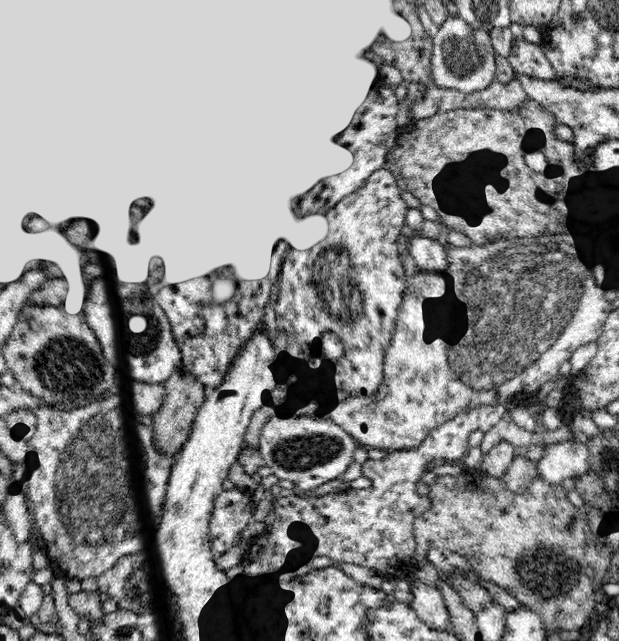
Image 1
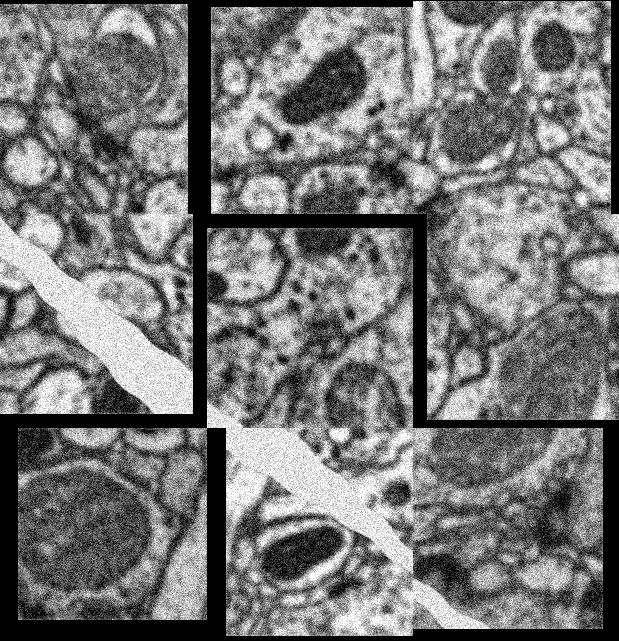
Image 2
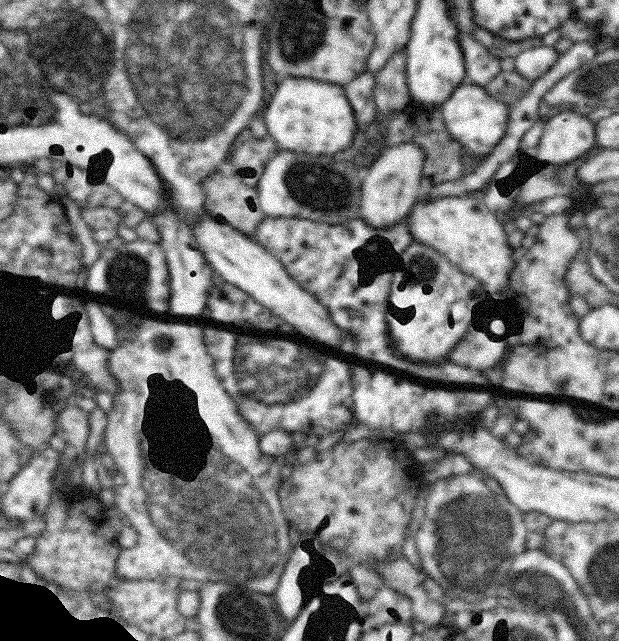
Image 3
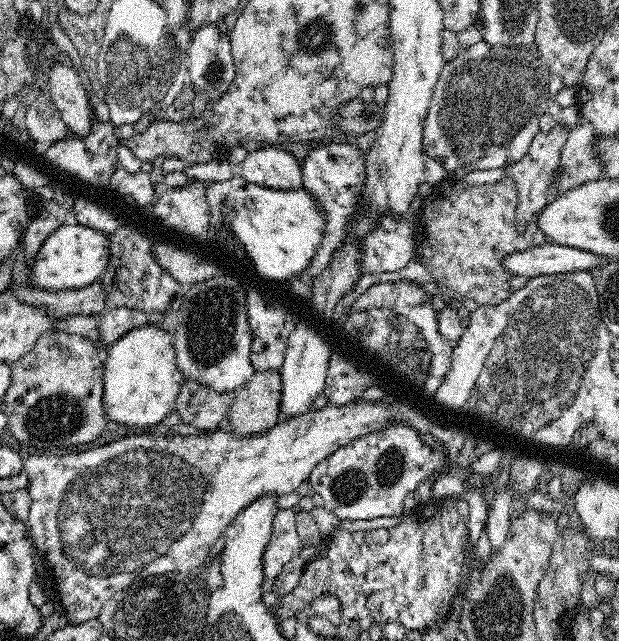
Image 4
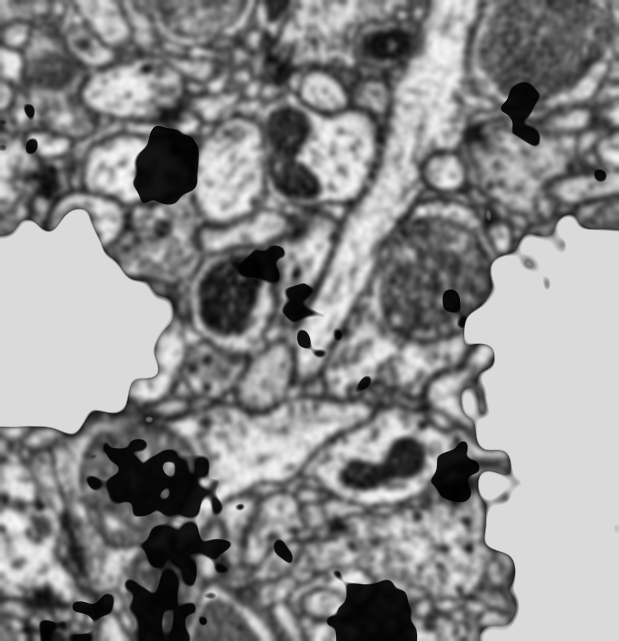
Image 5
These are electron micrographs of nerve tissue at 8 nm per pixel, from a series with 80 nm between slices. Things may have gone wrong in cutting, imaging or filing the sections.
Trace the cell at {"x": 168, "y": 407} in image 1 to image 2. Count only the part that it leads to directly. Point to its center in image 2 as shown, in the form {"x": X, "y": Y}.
{"x": 187, "y": 468}

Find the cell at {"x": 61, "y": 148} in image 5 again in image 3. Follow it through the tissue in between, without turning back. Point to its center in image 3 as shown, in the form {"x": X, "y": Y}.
{"x": 531, "y": 64}

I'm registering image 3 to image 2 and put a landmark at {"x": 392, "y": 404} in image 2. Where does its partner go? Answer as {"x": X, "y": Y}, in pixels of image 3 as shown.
{"x": 276, "y": 386}

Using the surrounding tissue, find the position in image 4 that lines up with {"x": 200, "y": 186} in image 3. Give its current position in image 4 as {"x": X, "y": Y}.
{"x": 246, "y": 450}

